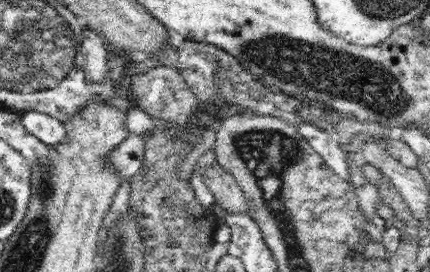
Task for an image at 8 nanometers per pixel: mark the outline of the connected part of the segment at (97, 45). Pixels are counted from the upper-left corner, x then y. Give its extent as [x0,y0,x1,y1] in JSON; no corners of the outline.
[81,27,108,83]

